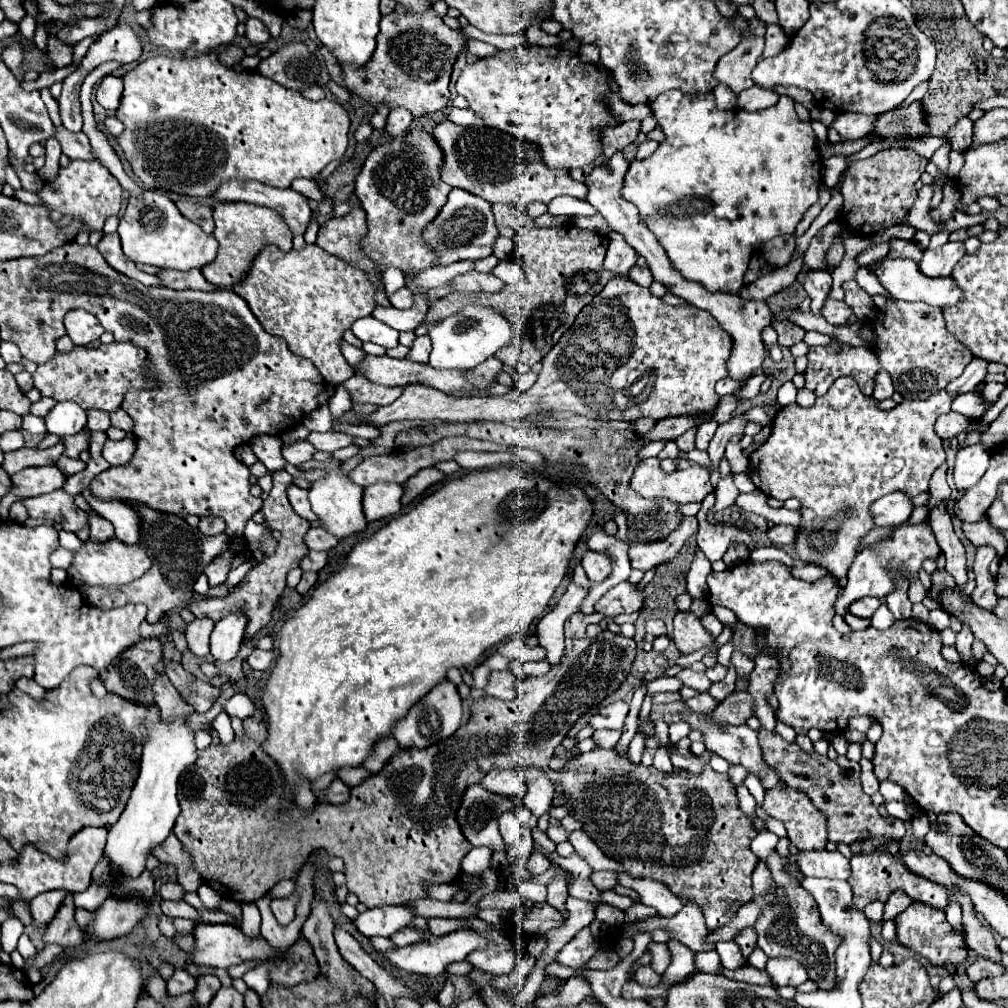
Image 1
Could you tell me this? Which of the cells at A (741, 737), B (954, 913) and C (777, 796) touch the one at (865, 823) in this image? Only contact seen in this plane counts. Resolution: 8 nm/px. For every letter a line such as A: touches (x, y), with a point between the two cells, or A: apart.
A: touches (762, 753)
B: apart
C: touches (815, 807)

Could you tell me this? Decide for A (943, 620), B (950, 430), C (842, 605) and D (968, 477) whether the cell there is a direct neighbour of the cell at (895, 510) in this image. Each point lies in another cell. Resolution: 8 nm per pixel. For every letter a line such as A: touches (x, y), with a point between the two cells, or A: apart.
A: apart
B: apart
C: touches (899, 524)
D: apart

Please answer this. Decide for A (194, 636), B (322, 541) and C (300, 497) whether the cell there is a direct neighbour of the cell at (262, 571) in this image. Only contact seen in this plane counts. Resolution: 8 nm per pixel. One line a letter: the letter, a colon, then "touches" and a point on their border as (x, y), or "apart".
A: touches (207, 617)
B: touches (304, 537)
C: touches (292, 507)

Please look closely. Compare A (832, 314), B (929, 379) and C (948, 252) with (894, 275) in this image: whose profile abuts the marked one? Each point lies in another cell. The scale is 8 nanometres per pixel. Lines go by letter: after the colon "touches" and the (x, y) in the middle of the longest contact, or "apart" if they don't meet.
A: apart
B: touches (918, 301)
C: touches (928, 275)

